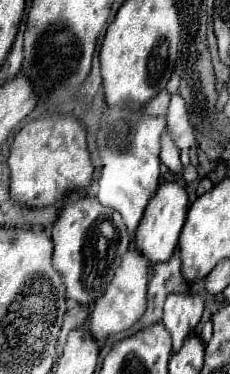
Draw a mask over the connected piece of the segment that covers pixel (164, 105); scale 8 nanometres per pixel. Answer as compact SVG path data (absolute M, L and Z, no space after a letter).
M160 91L150 103L148 107L144 109L148 115L156 115L156 113L166 113L168 109L168 103L170 103L170 95L166 91Z

